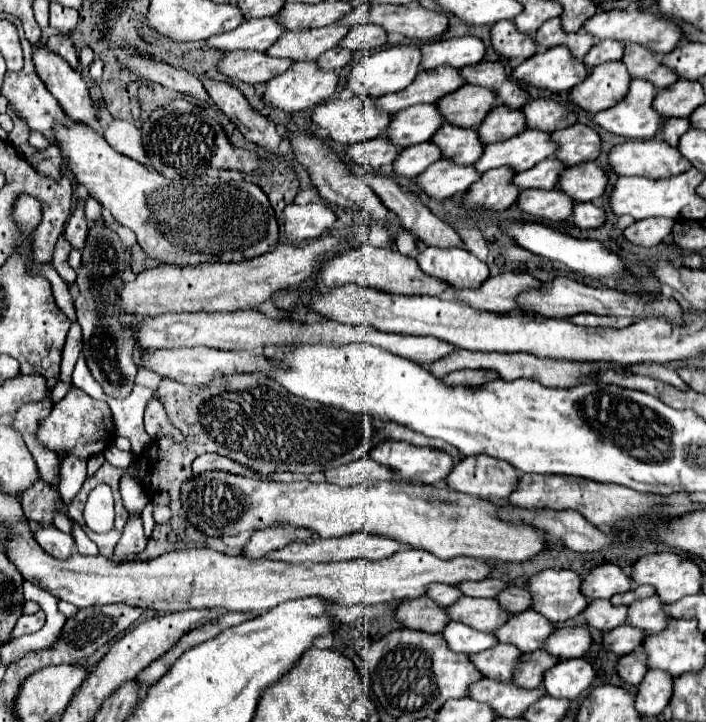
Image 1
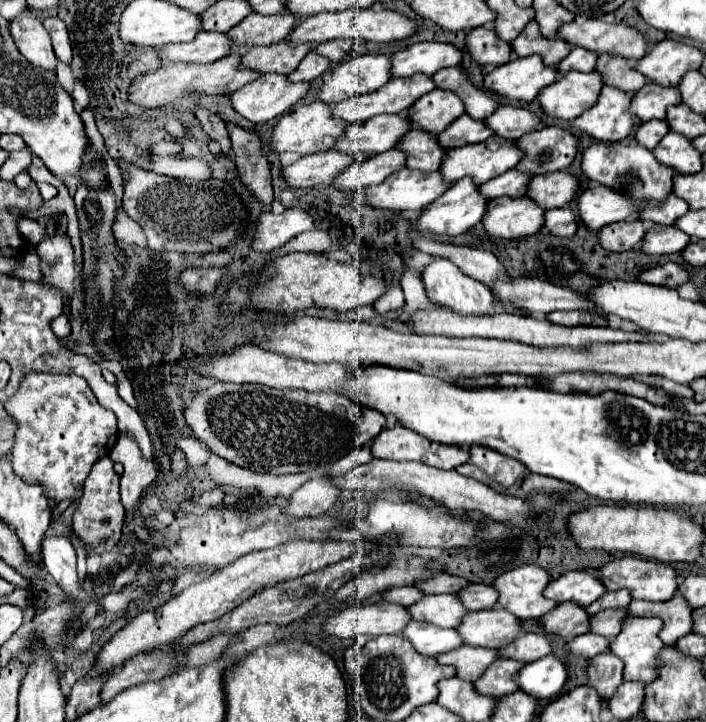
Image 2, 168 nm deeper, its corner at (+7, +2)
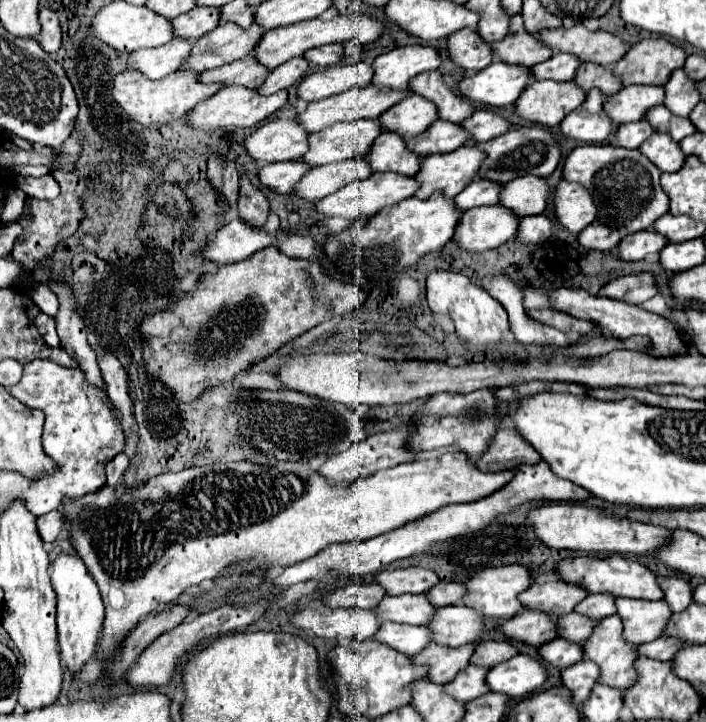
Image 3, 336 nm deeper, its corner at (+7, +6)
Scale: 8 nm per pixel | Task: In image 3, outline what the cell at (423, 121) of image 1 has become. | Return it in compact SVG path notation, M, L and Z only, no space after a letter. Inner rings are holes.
M358 119L334 123L310 135L310 149L302 157L312 167L368 155L376 137L384 131L378 119Z

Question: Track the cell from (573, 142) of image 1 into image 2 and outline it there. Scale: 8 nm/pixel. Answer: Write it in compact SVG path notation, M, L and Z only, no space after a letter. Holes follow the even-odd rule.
M544 127L534 133L526 133L516 141L524 157L514 167L526 175L542 175L564 171L578 153L576 137L560 127Z

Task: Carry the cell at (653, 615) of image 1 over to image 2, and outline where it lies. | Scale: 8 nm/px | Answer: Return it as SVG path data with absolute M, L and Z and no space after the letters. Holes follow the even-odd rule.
M606 609L602 613L596 613L590 619L590 633L598 633L606 639L614 639L620 633L622 619L626 617L626 609Z

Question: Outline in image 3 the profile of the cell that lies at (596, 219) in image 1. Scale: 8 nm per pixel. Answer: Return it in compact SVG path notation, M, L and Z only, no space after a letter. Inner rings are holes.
M530 215L520 219L520 231L518 231L518 241L520 243L542 243L552 235L554 223L548 215Z

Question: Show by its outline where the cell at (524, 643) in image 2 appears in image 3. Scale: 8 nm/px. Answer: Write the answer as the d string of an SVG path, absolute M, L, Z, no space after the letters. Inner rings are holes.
M484 641L476 647L472 663L482 665L482 667L494 667L498 663L508 661L510 657L518 655L520 651L512 641Z

